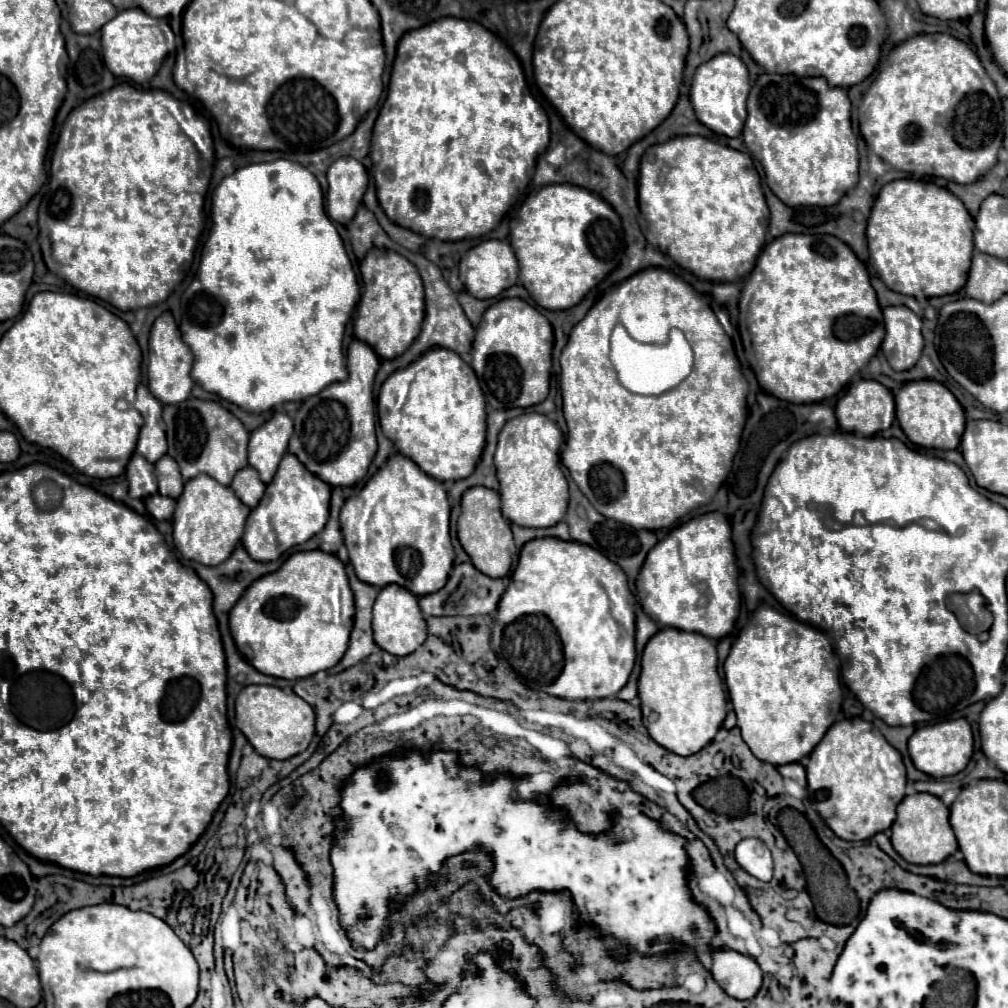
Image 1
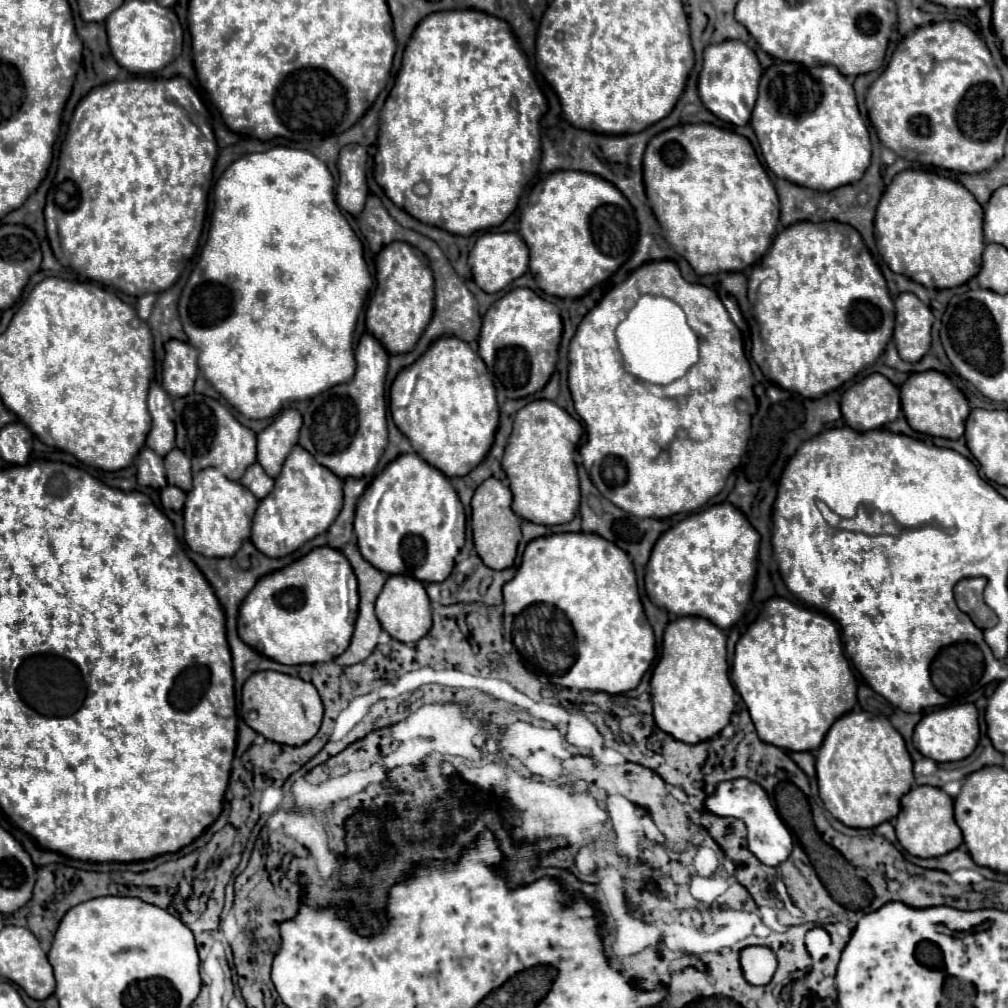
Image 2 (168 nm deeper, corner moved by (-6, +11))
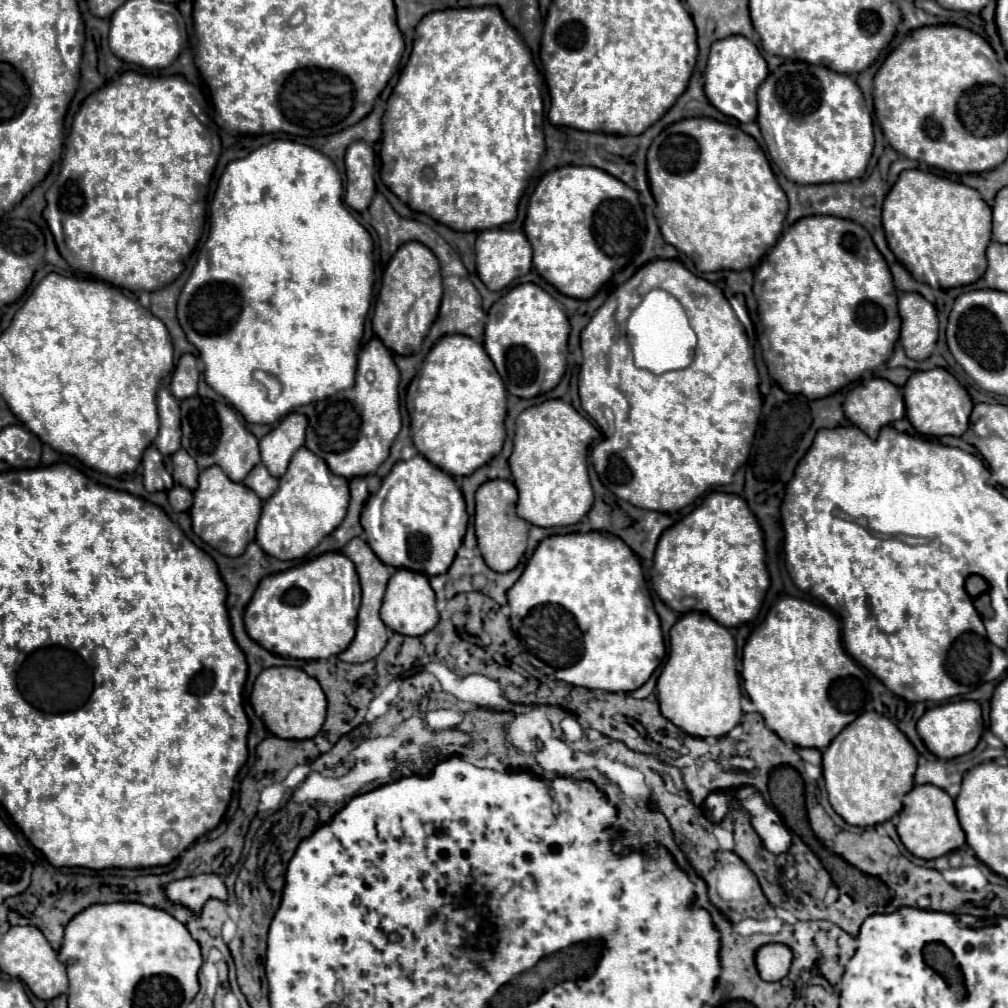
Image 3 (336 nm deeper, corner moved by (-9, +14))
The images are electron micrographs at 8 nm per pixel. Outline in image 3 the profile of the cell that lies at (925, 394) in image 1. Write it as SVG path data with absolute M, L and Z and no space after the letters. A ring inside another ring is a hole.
M937 367L929 371L915 371L903 387L903 396L907 419L911 421L917 432L935 437L946 435L961 437L965 433L973 401L969 393L959 385L959 381L945 369Z

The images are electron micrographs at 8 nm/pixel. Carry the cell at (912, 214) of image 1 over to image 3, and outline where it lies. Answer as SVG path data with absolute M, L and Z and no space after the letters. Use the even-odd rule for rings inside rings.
M909 169L887 193L883 213L887 245L917 281L951 289L983 277L985 249L991 241L991 209L975 189L931 171Z

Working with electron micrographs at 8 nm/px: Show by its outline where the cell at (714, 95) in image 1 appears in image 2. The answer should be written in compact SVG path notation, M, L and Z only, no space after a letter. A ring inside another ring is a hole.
M726 40L720 44L710 44L704 50L704 66L698 78L698 94L704 106L724 122L734 126L746 126L756 104L758 82L762 76L762 66L756 54L740 40Z

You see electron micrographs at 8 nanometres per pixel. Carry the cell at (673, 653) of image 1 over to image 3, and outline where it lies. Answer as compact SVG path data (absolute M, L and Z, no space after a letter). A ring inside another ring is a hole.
M687 613L669 631L669 659L657 679L665 719L693 737L723 737L741 719L741 689L735 667L735 639L707 613Z

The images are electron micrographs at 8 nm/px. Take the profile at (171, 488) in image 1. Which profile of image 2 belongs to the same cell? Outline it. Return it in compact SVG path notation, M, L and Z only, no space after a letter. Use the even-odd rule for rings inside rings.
M174 448L166 458L166 478L168 484L182 488L184 492L188 492L192 488L192 470L190 470L190 460L186 458L186 454L178 448Z

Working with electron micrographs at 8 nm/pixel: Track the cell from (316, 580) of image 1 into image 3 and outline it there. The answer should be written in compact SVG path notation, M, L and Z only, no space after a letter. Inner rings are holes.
M323 553L299 567L267 575L259 581L245 609L245 631L267 651L293 659L327 659L343 653L355 637L361 587L355 565L343 553Z

